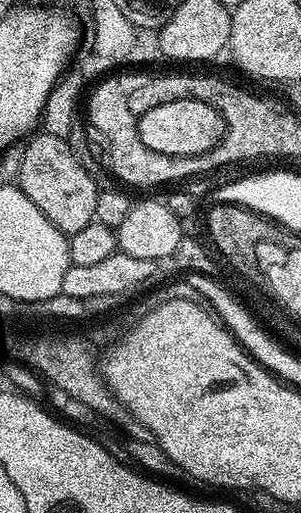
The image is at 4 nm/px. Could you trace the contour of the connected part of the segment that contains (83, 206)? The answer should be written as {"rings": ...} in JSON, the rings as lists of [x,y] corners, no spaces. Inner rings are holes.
{"rings":[[[38,133],[25,146],[21,148],[22,160],[16,186],[26,194],[28,201],[32,201],[32,205],[36,205],[36,209],[40,209],[40,213],[44,213],[44,217],[48,217],[48,221],[52,221],[52,225],[67,237],[80,233],[84,225],[95,222],[99,191],[92,177],[73,155],[67,140]]]}

